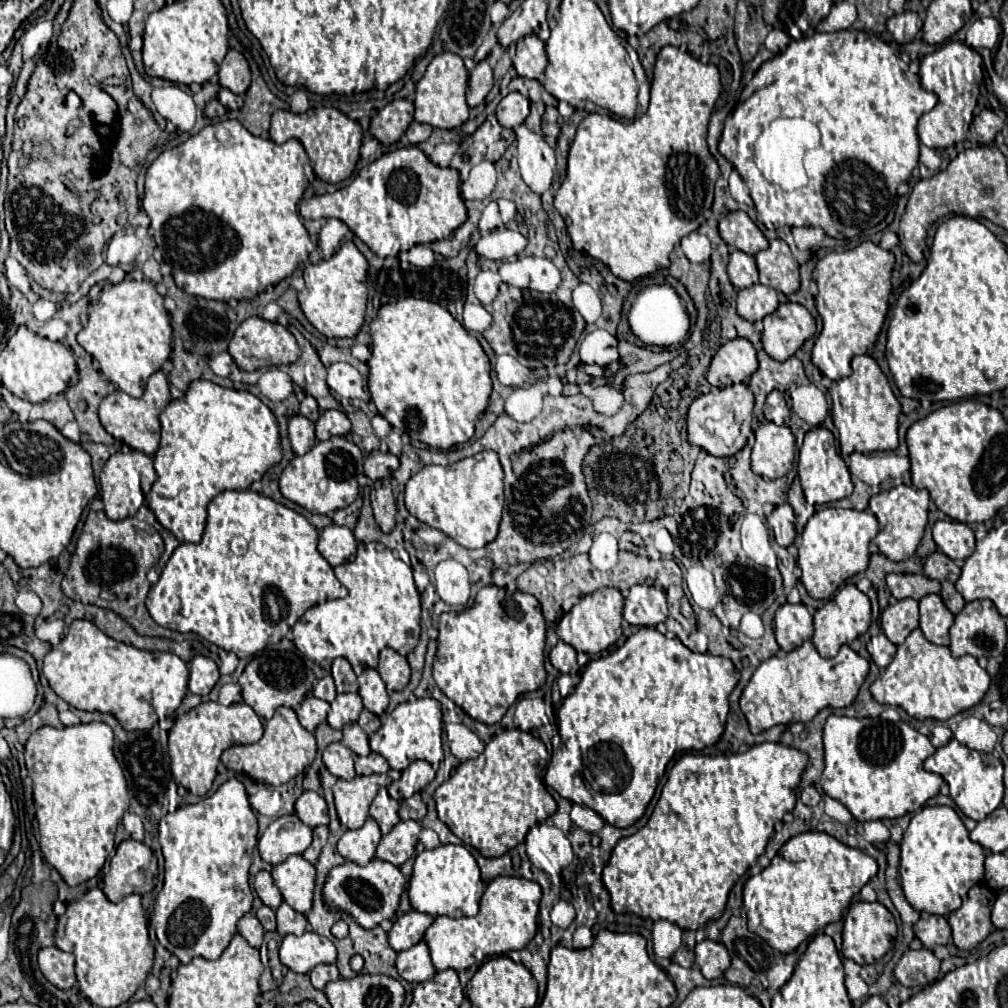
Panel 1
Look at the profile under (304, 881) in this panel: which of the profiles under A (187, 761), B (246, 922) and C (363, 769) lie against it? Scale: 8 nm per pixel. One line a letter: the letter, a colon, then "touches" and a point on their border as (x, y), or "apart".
A: apart
B: apart
C: apart

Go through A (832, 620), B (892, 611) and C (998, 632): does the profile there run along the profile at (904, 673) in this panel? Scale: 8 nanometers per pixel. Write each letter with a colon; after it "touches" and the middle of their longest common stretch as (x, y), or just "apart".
A: apart
B: touches (908, 635)
C: touches (961, 655)

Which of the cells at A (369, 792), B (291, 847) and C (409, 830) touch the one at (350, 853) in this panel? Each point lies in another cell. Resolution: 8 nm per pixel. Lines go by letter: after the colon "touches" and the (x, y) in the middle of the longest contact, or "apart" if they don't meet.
A: touches (357, 828)
B: apart
C: touches (377, 845)

